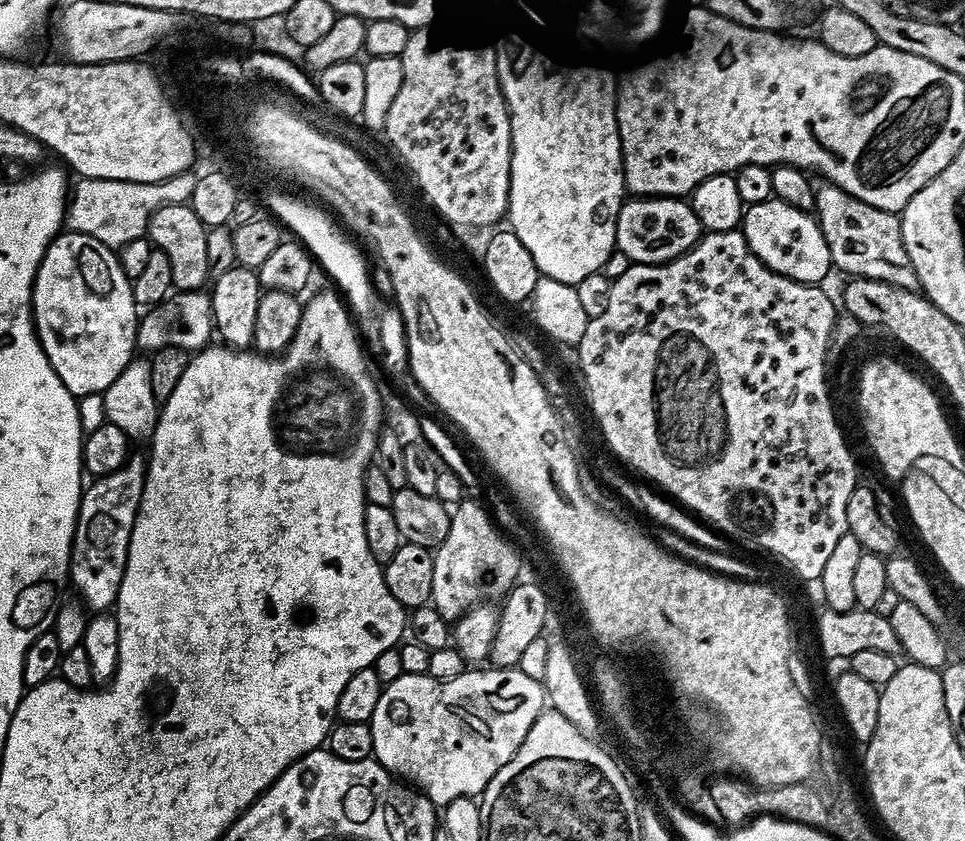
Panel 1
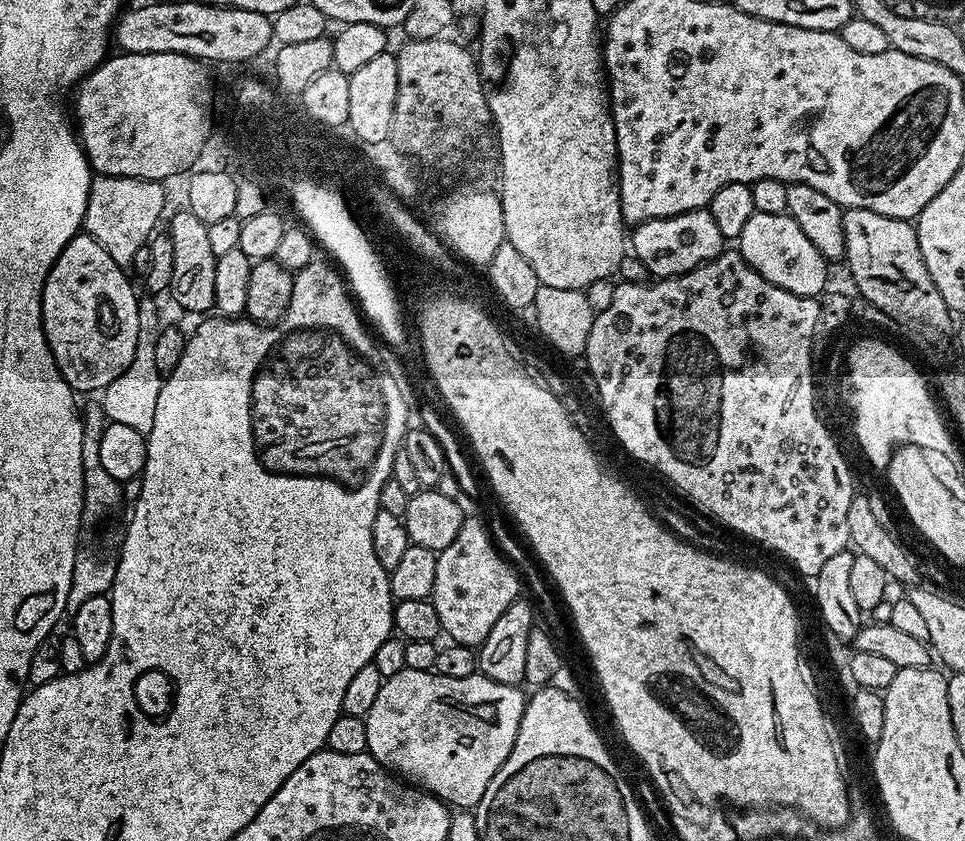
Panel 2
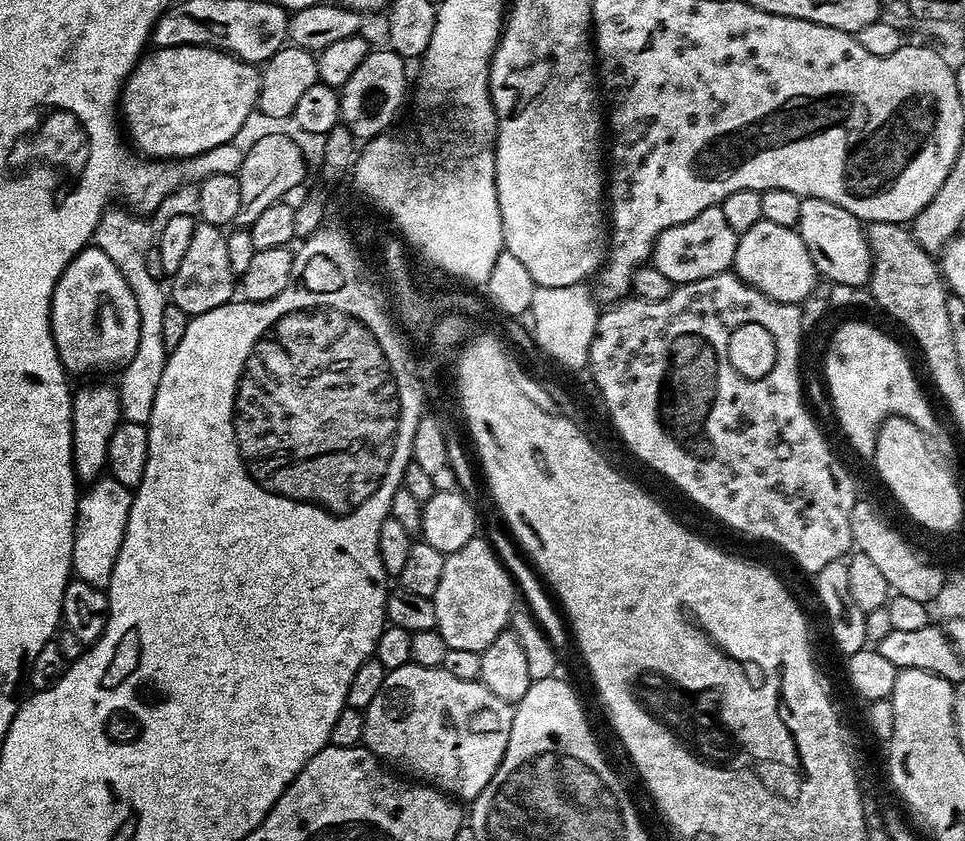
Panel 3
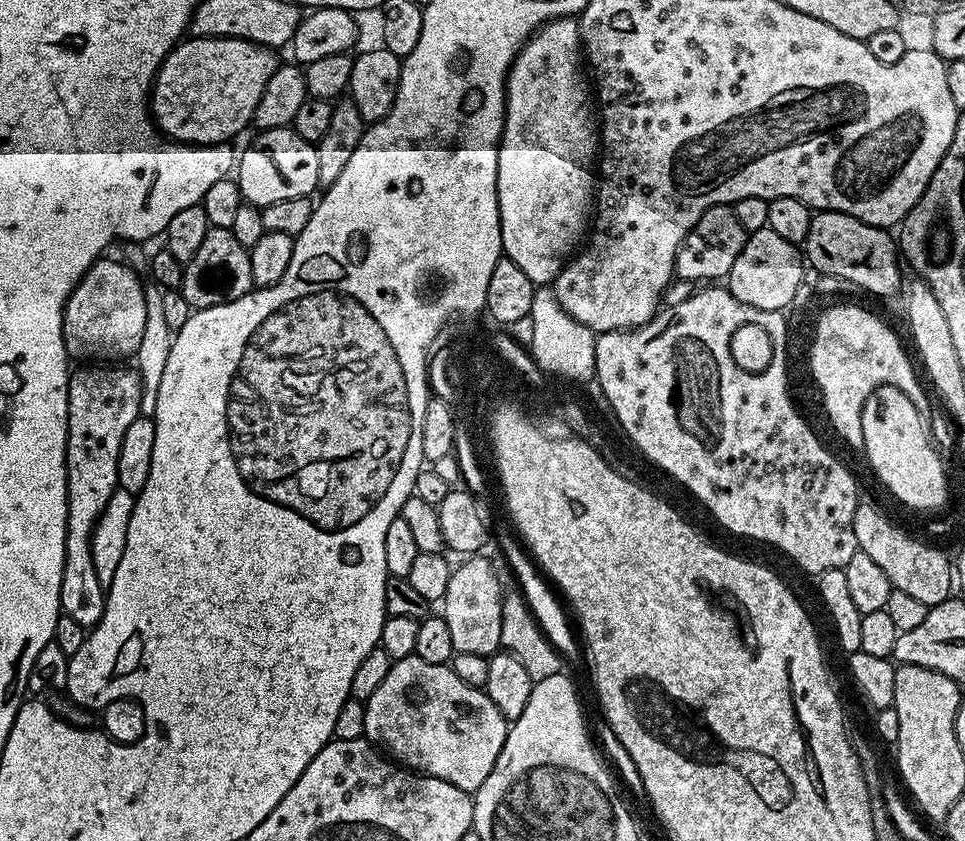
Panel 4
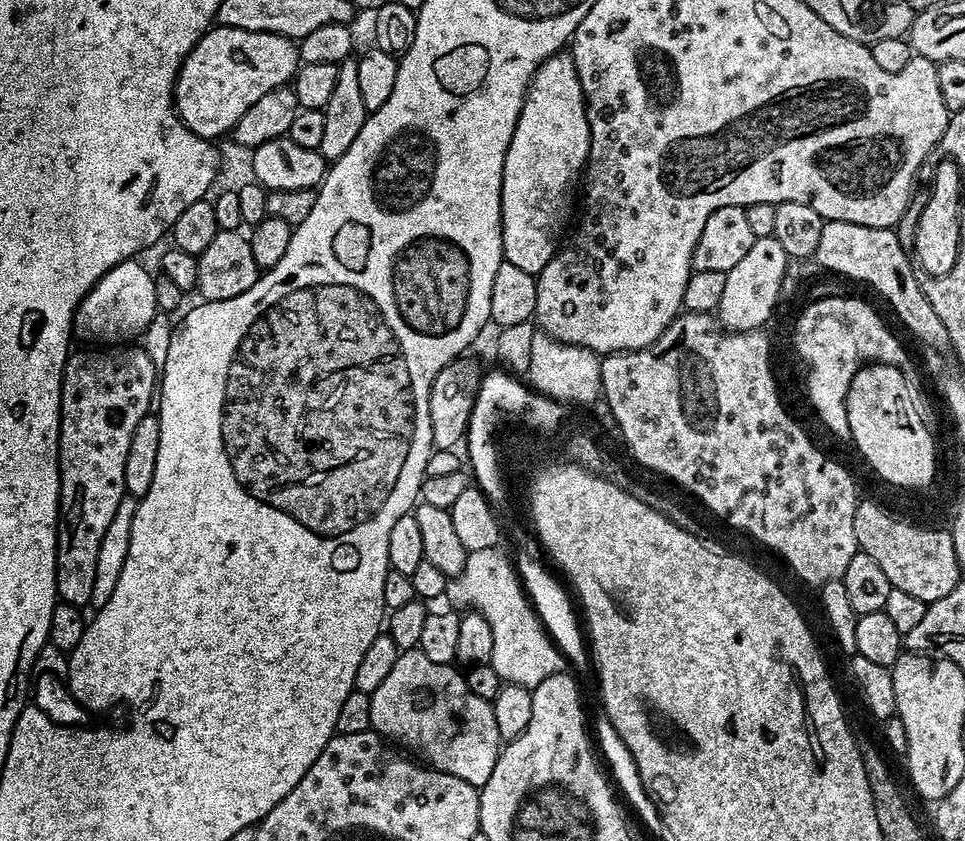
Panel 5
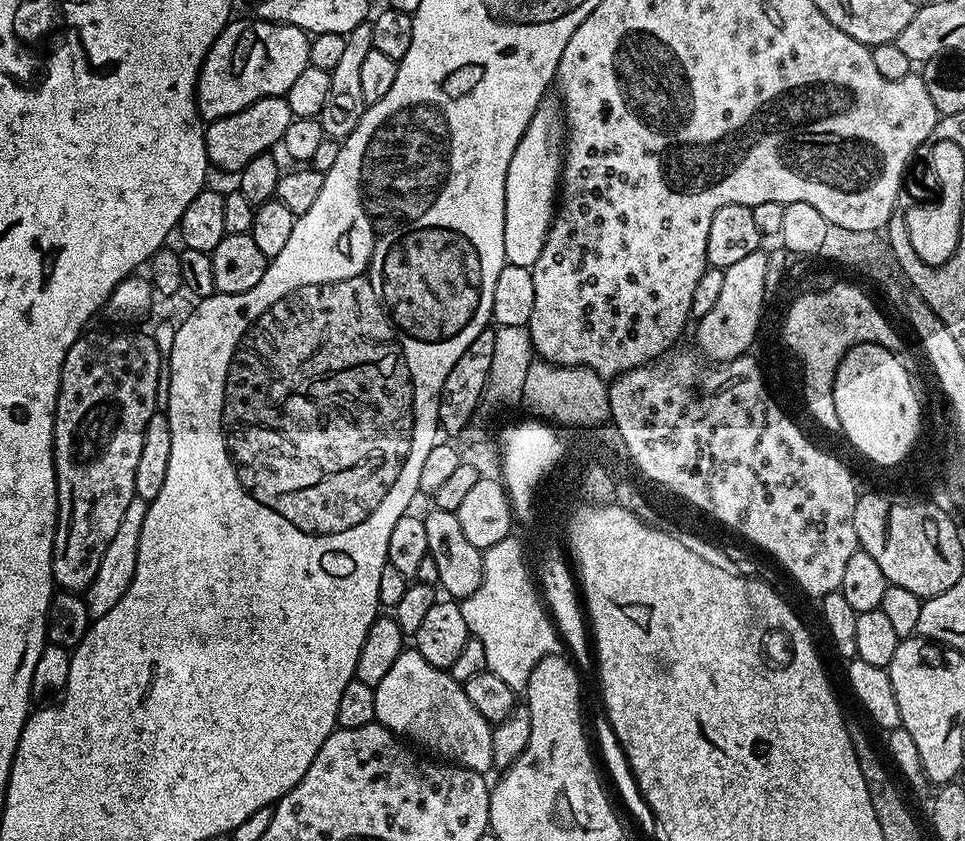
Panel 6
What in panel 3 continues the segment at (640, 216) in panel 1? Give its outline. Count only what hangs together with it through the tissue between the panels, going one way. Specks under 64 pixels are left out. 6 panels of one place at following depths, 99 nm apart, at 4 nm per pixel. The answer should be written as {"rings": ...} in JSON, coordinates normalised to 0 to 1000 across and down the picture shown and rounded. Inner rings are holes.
{"rings":[[[743,245],[727,250],[715,264],[707,264],[703,269],[694,269],[694,273],[686,273],[686,278],[676,293],[675,317],[680,317],[684,328],[693,333],[693,339],[714,338],[727,331],[736,331],[740,326],[748,326],[759,319],[765,277],[752,264],[749,246]]]}

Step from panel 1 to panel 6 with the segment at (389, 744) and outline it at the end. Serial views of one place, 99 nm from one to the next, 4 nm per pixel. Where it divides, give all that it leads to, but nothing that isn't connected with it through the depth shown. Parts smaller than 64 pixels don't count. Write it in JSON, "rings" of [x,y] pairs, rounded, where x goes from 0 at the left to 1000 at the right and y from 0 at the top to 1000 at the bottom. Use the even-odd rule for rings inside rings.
{"rings":[[[420,773],[412,778],[400,806],[396,806],[396,811],[388,817],[389,860],[403,866],[416,878],[432,880],[449,889],[453,900],[472,906],[479,913],[502,920],[505,913],[511,912],[511,862],[499,854],[495,844],[491,844],[491,835],[483,830],[481,816],[470,807],[467,798],[446,792],[435,775]]]}

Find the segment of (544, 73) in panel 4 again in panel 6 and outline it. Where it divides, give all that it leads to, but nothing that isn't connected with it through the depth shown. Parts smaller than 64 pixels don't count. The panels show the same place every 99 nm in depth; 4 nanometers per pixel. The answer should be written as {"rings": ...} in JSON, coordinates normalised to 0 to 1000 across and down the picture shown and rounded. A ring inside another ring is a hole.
{"rings":[[[565,117],[549,140],[549,150],[545,150],[545,159],[541,159],[541,169],[537,169],[533,188],[528,188],[528,202],[524,202],[522,308],[525,313],[551,320],[553,312],[558,312],[558,302],[562,302],[578,241],[585,166],[581,125],[575,118]]]}

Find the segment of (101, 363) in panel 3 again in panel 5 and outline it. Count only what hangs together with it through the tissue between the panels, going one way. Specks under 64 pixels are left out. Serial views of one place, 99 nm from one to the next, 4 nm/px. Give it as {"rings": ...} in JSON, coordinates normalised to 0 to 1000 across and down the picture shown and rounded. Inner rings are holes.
{"rings":[[[144,308],[128,309],[122,316],[110,325],[85,354],[79,366],[77,395],[80,401],[87,404],[99,404],[104,411],[120,411],[125,407],[137,407],[140,402],[148,401],[149,395],[164,372],[160,340],[162,328],[153,325],[145,315]]]}

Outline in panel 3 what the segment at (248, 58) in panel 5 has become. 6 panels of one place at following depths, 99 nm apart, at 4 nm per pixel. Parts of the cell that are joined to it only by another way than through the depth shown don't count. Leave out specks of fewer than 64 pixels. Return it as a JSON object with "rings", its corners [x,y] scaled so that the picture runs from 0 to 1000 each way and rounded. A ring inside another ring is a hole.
{"rings":[[[212,52],[176,55],[154,61],[145,68],[124,111],[122,133],[136,175],[150,188],[184,191],[241,170],[252,155],[255,138],[266,127],[269,88],[270,82],[266,77],[257,76],[239,62],[216,57]]]}

